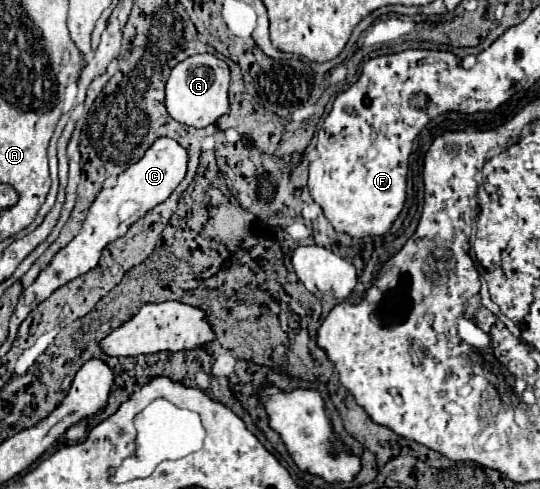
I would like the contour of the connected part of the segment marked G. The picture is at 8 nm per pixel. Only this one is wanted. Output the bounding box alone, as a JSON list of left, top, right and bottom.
[165,53,229,129]

